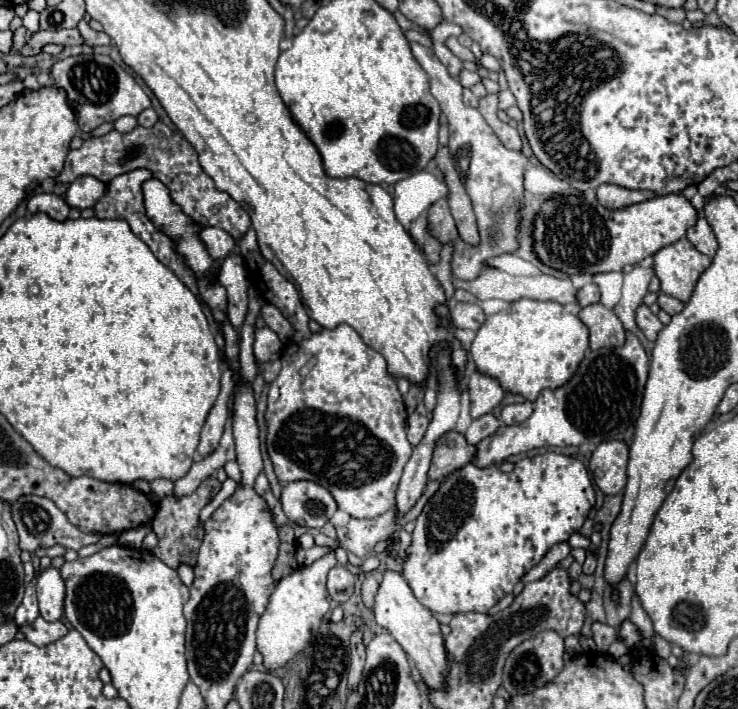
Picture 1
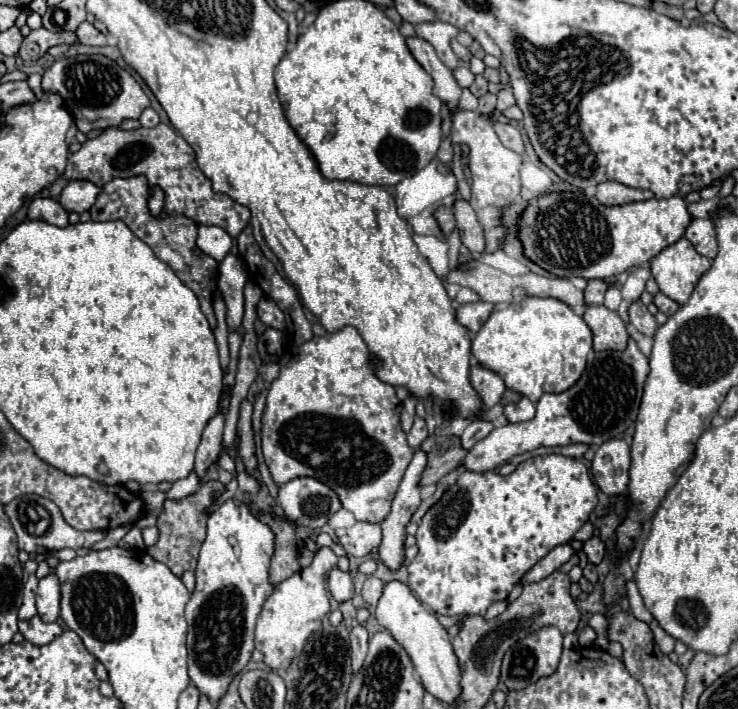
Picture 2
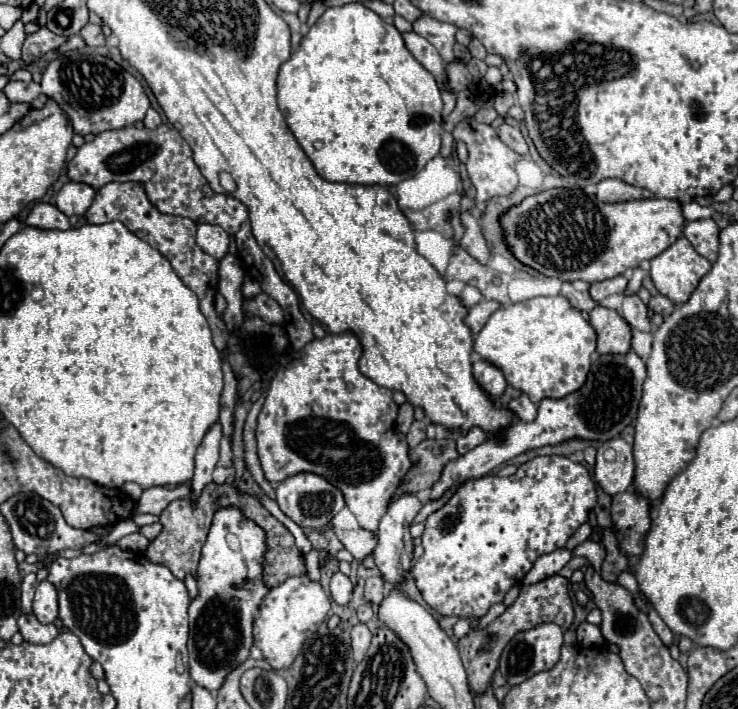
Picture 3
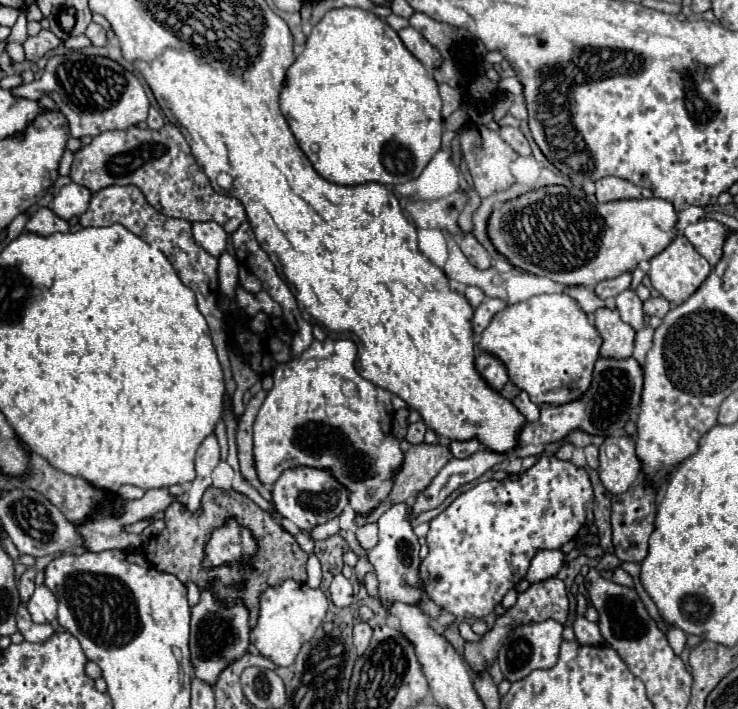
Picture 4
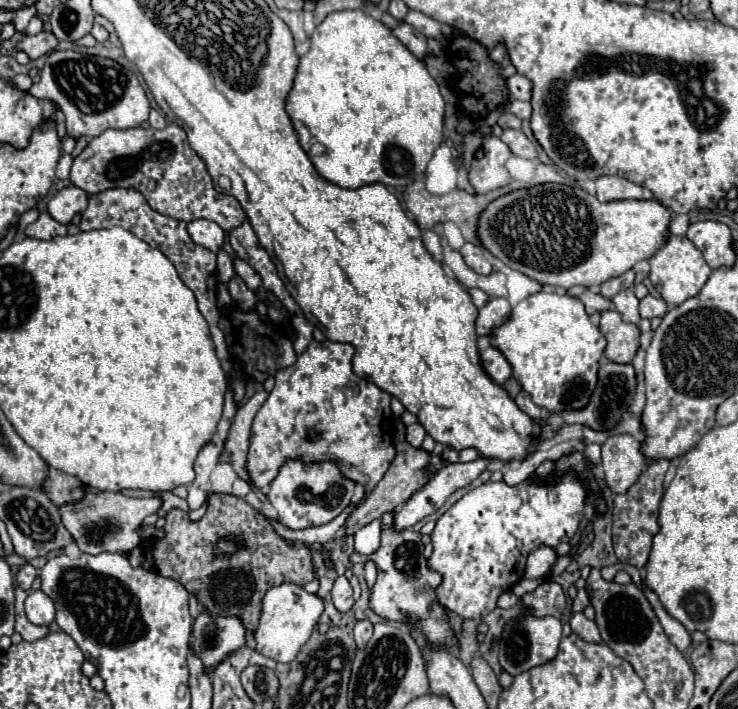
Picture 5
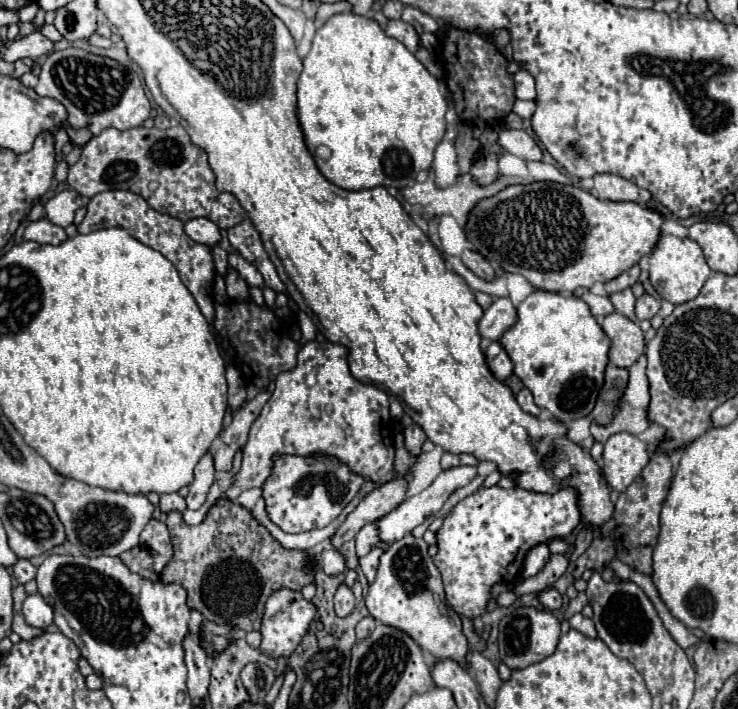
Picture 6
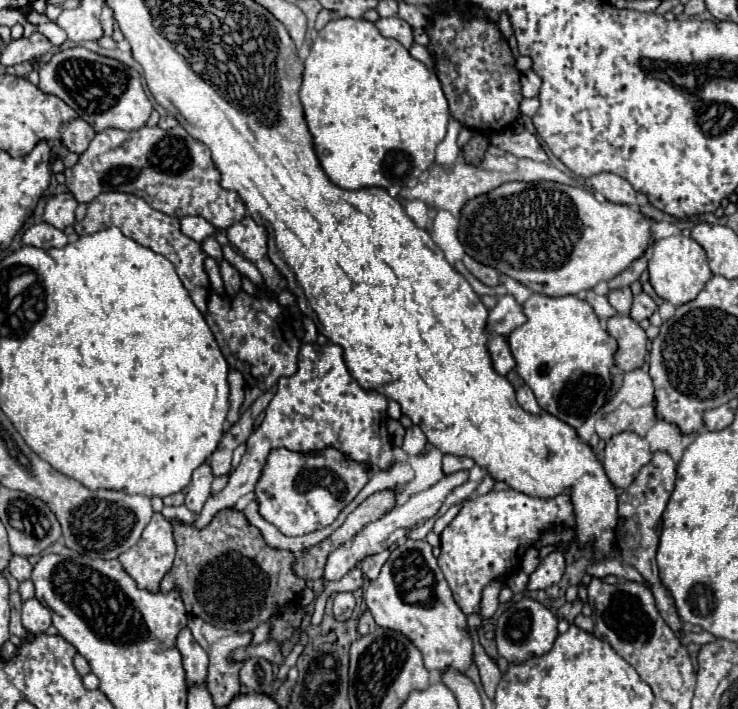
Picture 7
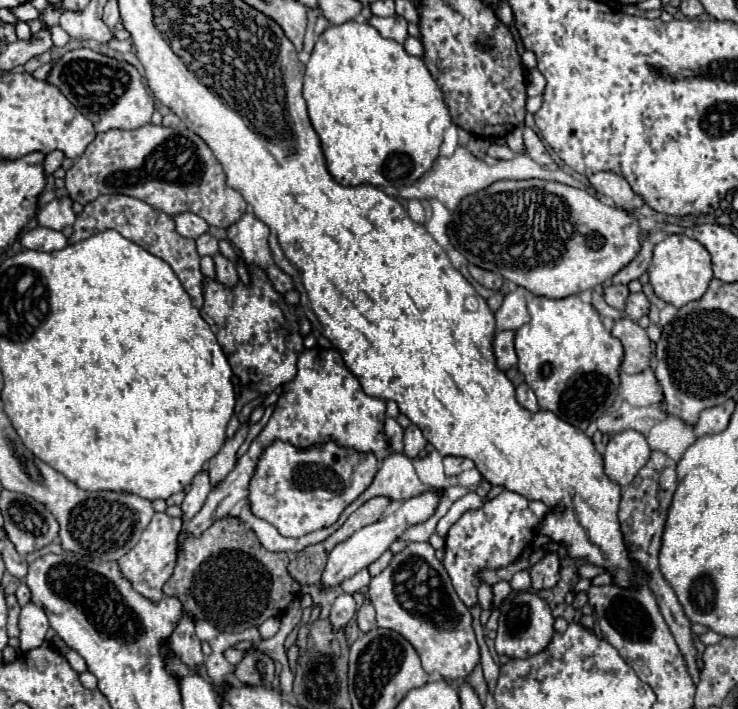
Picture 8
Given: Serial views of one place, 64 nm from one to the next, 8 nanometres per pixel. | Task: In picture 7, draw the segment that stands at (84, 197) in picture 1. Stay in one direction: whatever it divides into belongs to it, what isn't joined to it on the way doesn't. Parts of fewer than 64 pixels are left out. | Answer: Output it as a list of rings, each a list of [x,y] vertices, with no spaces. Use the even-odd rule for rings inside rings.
[[[70,192],[58,194],[58,196],[48,200],[42,220],[52,224],[58,230],[64,230],[66,226],[74,224],[74,210],[76,210],[76,206],[78,206],[78,202],[74,200],[74,196]]]

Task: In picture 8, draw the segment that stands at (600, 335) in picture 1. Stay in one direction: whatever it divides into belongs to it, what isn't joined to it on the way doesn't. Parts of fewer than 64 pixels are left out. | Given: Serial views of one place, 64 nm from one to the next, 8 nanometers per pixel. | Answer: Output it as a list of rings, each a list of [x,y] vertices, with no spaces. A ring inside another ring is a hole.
[[[620,318],[614,322],[612,334],[624,346],[624,360],[622,372],[626,374],[640,374],[652,364],[652,342],[644,328],[628,318]]]

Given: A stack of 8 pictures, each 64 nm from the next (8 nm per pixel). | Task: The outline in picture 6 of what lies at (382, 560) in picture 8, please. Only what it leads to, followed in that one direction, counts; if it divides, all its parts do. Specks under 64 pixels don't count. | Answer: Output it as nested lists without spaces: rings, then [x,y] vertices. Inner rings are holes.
[[[374,548],[372,552],[368,552],[366,556],[362,556],[362,558],[358,560],[358,564],[360,564],[362,572],[366,574],[368,582],[374,582],[376,572],[378,572],[378,564],[380,564],[380,556],[382,556],[382,554],[384,554],[382,548]]]

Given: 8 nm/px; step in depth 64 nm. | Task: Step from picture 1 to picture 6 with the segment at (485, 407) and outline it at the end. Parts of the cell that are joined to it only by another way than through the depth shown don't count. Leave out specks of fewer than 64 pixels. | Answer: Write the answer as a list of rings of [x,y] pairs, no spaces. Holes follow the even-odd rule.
[[[492,342],[492,344],[486,348],[484,354],[486,354],[486,362],[488,362],[492,374],[494,374],[498,380],[506,380],[506,378],[512,374],[514,364],[512,364],[510,356],[506,354],[506,350],[504,350],[504,346],[502,346],[500,342]]]

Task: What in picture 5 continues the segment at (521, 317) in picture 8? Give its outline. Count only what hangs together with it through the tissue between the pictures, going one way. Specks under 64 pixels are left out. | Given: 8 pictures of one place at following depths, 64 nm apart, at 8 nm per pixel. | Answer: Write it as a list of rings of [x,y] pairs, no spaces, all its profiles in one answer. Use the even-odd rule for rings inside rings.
[[[490,298],[484,308],[480,308],[478,320],[476,320],[476,332],[478,336],[490,336],[494,328],[504,324],[510,316],[512,308],[506,298]]]

